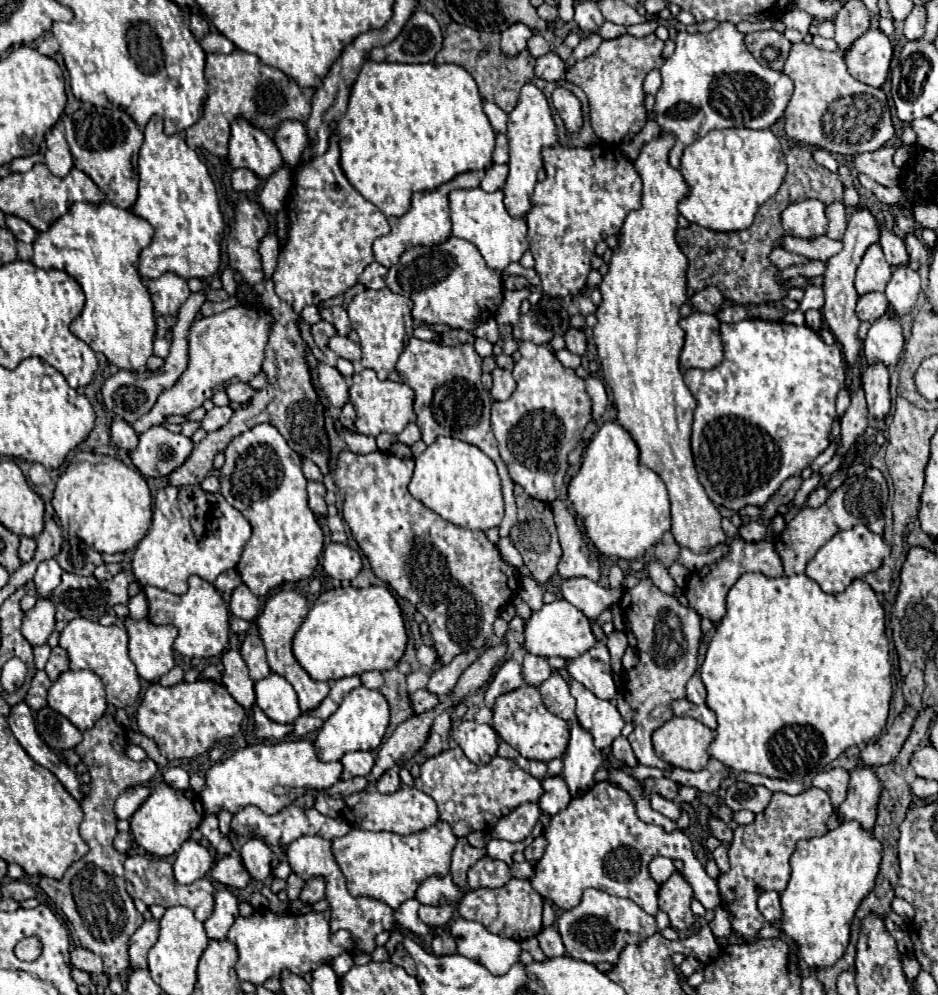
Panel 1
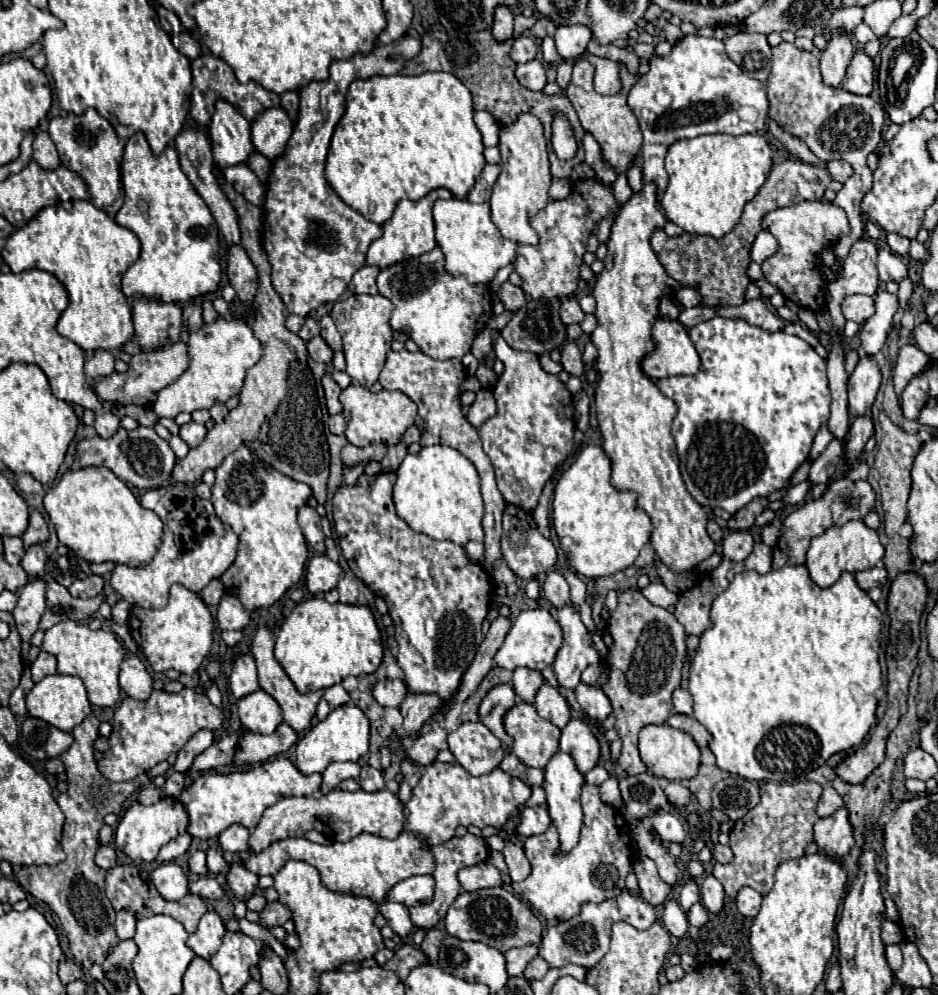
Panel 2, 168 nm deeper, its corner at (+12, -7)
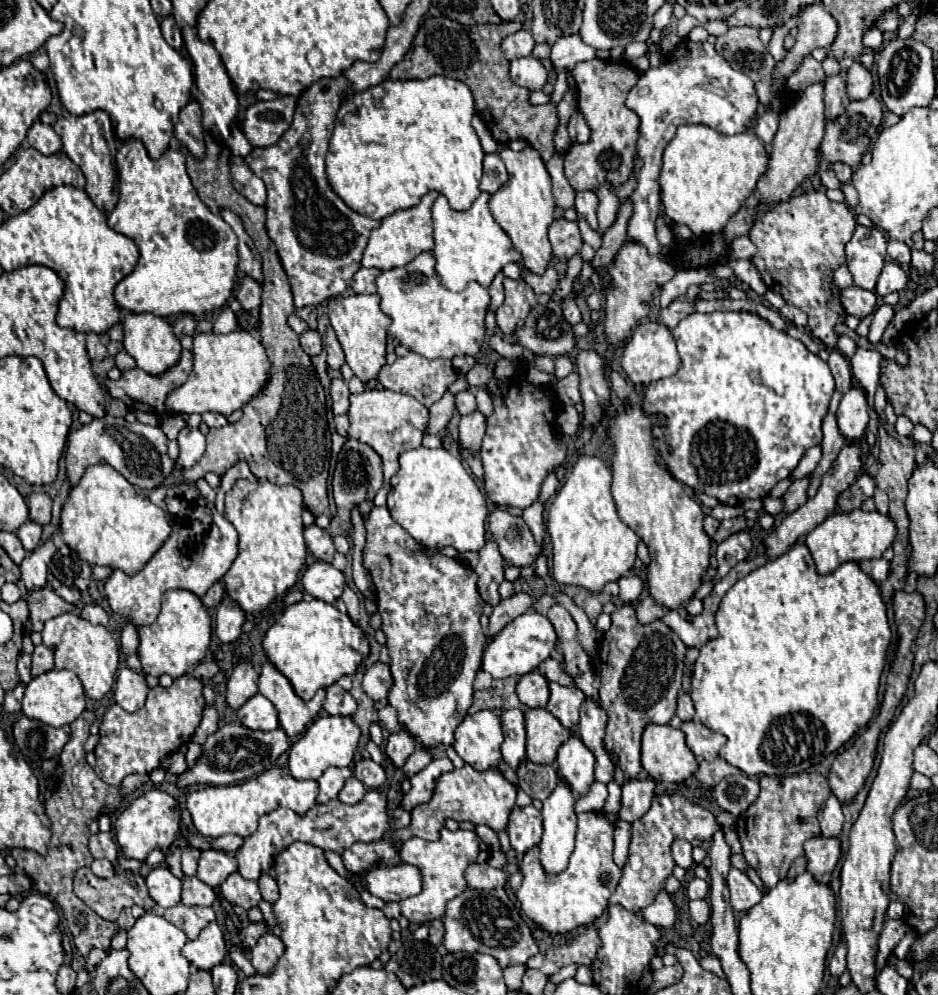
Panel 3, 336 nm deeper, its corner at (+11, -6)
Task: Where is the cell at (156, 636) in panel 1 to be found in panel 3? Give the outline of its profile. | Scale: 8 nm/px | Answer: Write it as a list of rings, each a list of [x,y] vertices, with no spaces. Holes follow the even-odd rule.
[[[121,668],[115,682],[115,700],[127,712],[135,712],[145,706],[145,698],[149,694],[149,686],[143,674],[137,674],[131,668]]]

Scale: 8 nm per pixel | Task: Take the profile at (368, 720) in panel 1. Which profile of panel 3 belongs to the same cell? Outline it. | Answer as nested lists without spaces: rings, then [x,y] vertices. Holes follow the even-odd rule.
[[[319,716],[289,750],[289,772],[297,780],[317,780],[329,766],[351,766],[361,730],[353,716]]]

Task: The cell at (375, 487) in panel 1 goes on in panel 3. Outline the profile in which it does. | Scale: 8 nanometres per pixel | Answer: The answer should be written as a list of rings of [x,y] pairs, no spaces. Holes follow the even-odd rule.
[[[373,506],[371,512],[363,518],[365,522],[365,530],[367,530],[367,540],[365,540],[365,548],[363,548],[363,566],[365,570],[371,574],[375,590],[377,590],[377,606],[379,606],[379,614],[383,618],[383,632],[387,636],[387,648],[389,648],[389,656],[391,656],[391,674],[393,674],[393,686],[389,690],[389,704],[393,708],[397,708],[399,712],[399,722],[401,726],[409,726],[409,730],[413,730],[413,734],[417,734],[417,738],[421,740],[421,744],[425,748],[435,748],[437,744],[451,744],[453,742],[453,732],[455,728],[463,722],[471,700],[473,700],[473,678],[477,674],[477,670],[481,668],[481,656],[483,656],[483,646],[487,644],[487,638],[483,636],[479,618],[483,614],[483,598],[477,592],[477,574],[469,568],[459,564],[455,558],[443,556],[441,554],[441,546],[423,546],[421,542],[417,542],[409,532],[405,532],[389,514],[387,506]]]

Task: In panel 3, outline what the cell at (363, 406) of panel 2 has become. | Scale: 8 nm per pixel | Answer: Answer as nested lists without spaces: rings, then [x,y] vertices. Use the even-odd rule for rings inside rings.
[[[373,390],[373,392],[361,392],[361,394],[351,394],[349,398],[351,406],[349,406],[349,438],[355,438],[363,444],[369,444],[379,456],[381,456],[383,464],[383,488],[377,492],[375,502],[385,500],[387,492],[389,492],[389,480],[391,476],[397,472],[399,468],[399,454],[411,448],[419,448],[421,446],[421,438],[423,438],[423,430],[427,424],[427,408],[417,402],[413,396],[409,394],[399,394],[393,390]]]

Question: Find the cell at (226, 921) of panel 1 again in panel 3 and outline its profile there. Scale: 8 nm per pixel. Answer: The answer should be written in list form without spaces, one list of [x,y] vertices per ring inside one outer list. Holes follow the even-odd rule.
[[[209,922],[201,930],[199,938],[187,940],[187,944],[183,946],[183,954],[193,966],[197,966],[201,970],[211,970],[213,966],[221,964],[227,954],[227,946],[225,946],[219,924]]]

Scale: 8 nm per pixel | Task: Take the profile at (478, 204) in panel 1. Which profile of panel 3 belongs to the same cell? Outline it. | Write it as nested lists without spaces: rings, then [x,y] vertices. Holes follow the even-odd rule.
[[[443,194],[433,204],[433,232],[437,258],[437,274],[445,288],[463,290],[469,282],[479,282],[489,286],[497,272],[501,272],[509,262],[521,262],[521,254],[513,248],[511,238],[497,226],[489,212],[489,194],[481,194],[469,210],[453,210]]]

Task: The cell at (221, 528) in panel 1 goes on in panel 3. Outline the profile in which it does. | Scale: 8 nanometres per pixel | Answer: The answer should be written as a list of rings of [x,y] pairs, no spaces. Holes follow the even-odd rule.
[[[171,484],[163,490],[163,496],[159,494],[159,488],[155,488],[149,494],[149,500],[167,512],[173,526],[171,536],[153,554],[153,558],[139,574],[129,576],[123,570],[113,570],[113,574],[105,580],[105,594],[109,598],[111,608],[129,618],[135,626],[155,622],[165,590],[183,588],[199,598],[205,596],[209,586],[221,580],[237,558],[235,528],[221,516],[217,516],[217,522],[213,520],[213,512],[207,508],[207,502],[201,498],[195,484]]]

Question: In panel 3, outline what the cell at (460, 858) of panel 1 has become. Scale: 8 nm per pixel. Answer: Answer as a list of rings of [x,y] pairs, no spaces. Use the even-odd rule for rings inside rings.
[[[447,828],[441,830],[441,838],[437,842],[427,842],[421,838],[411,838],[401,844],[401,860],[405,864],[413,864],[423,874],[423,892],[401,900],[401,914],[413,922],[413,924],[427,924],[431,920],[437,920],[445,914],[445,904],[461,894],[467,888],[465,882],[465,868],[473,864],[475,860],[481,860],[481,856],[489,856],[483,842],[479,842],[479,836],[469,830],[457,830],[451,832]]]

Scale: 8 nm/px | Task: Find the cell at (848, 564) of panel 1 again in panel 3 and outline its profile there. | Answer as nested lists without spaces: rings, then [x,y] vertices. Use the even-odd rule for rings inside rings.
[[[853,510],[849,514],[827,516],[815,530],[807,534],[805,544],[811,550],[817,572],[831,574],[845,562],[863,562],[881,558],[881,554],[893,544],[893,540],[895,540],[895,524],[889,516],[881,516],[879,512]]]

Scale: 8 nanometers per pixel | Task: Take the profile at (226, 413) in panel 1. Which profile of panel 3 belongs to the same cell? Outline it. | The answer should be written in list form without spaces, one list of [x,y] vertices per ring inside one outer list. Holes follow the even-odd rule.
[[[185,426],[179,432],[177,442],[179,442],[179,448],[181,448],[181,454],[179,454],[179,460],[177,460],[179,470],[193,466],[205,452],[205,436],[197,428]]]

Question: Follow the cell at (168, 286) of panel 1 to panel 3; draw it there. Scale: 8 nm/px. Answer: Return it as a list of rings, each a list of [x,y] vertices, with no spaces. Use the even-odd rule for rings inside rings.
[[[129,312],[123,318],[123,330],[125,330],[125,350],[135,358],[137,366],[149,374],[161,374],[165,372],[169,366],[173,366],[173,362],[177,362],[179,354],[181,354],[181,344],[177,340],[177,336],[173,334],[173,324],[167,318],[155,316],[155,314],[135,314]]]

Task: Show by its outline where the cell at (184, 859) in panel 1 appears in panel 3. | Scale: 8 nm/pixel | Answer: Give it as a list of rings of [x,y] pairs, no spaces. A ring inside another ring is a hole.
[[[159,866],[145,878],[149,896],[163,908],[171,908],[181,902],[181,880],[173,876],[167,866]]]

